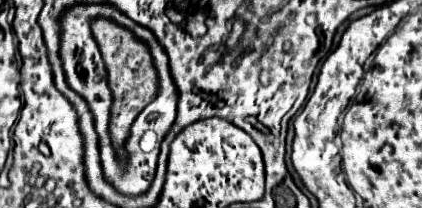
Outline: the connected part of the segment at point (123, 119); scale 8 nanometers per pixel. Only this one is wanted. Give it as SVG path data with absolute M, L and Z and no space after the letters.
M96 19L92 23L92 31L94 31L94 39L100 45L100 51L104 55L104 63L108 69L108 81L110 81L110 89L114 95L110 133L112 133L114 147L120 151L120 145L124 147L124 141L130 133L132 121L156 97L156 91L158 91L156 69L152 67L148 47L140 43L128 29L120 27L118 23L110 19Z

